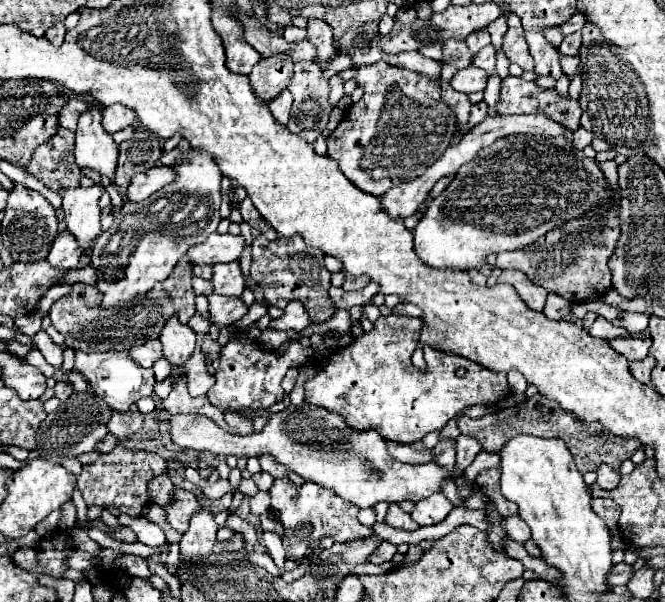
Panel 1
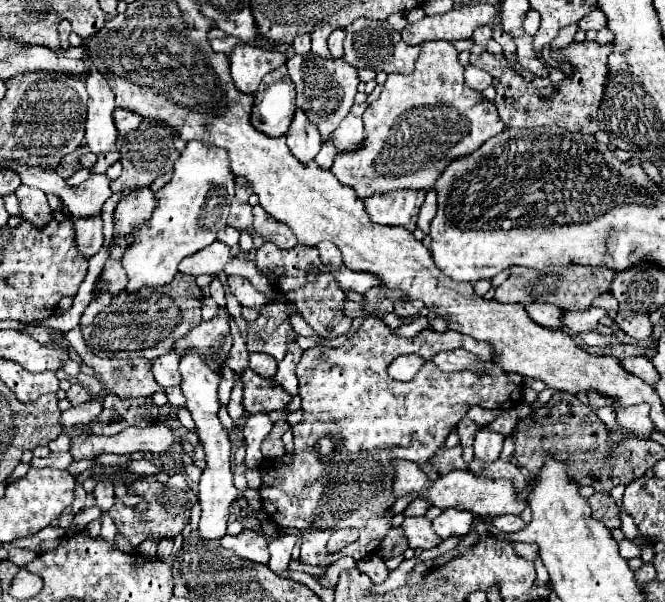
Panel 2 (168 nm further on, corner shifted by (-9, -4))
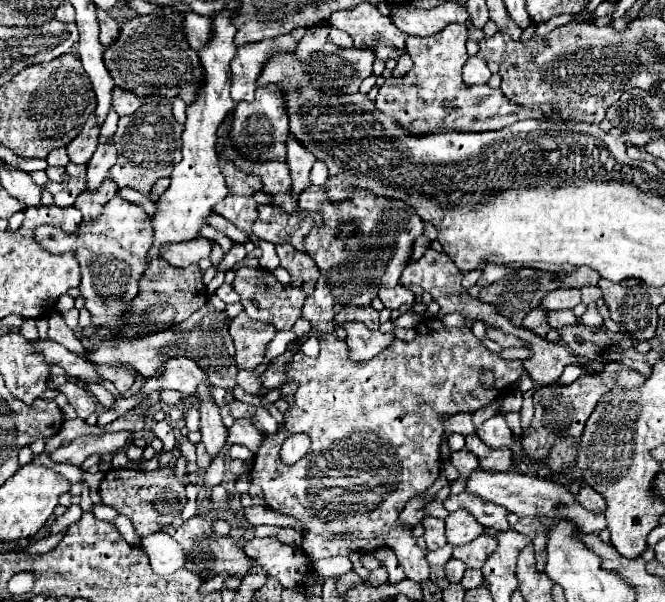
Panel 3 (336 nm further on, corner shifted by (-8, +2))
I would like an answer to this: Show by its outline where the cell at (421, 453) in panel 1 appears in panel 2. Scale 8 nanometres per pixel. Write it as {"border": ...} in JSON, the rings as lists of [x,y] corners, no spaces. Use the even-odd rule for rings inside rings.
{"border":[[[459,445],[453,447],[453,449],[441,447],[429,463],[433,463],[435,471],[439,471],[439,473],[447,473],[449,469],[455,469],[455,467],[457,469],[465,469],[465,463],[461,459],[461,453],[463,453],[463,449]]]}

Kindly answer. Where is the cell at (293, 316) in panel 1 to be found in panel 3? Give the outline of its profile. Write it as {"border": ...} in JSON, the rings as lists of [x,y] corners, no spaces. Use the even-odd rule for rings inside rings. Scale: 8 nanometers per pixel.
{"border":[[[244,311],[232,319],[230,337],[234,341],[236,353],[234,361],[238,369],[254,369],[264,359],[266,345],[274,339],[274,327],[266,327],[266,323],[258,323],[250,319]]]}

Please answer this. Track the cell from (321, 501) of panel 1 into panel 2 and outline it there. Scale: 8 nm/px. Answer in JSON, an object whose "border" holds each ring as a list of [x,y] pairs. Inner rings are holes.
{"border":[[[367,317],[361,327],[353,333],[353,337],[333,349],[333,347],[313,347],[303,351],[303,357],[297,365],[297,379],[299,379],[299,395],[303,401],[303,419],[293,425],[295,435],[295,457],[291,459],[287,453],[281,459],[265,459],[259,467],[263,485],[259,489],[263,507],[271,521],[282,527],[297,529],[303,537],[303,551],[301,561],[307,565],[331,565],[345,553],[333,553],[325,555],[325,545],[333,531],[341,527],[355,527],[359,531],[357,539],[357,561],[365,559],[369,553],[373,553],[387,531],[391,529],[391,517],[387,517],[387,509],[393,505],[391,501],[391,459],[409,459],[421,465],[421,469],[427,469],[431,477],[437,477],[437,471],[427,465],[431,455],[443,445],[447,435],[457,427],[457,423],[463,419],[463,413],[469,409],[469,405],[481,405],[487,409],[511,409],[517,407],[523,401],[523,377],[517,373],[505,373],[491,361],[491,347],[475,341],[473,337],[467,337],[457,331],[433,331],[423,329],[411,339],[405,339],[401,335],[395,335],[379,317]],[[445,349],[467,349],[473,355],[477,355],[485,367],[487,373],[471,373],[471,371],[459,371],[459,373],[443,373],[435,363],[433,357],[439,351]],[[401,353],[417,353],[425,359],[421,371],[415,375],[413,381],[401,383],[391,377],[387,377],[387,365],[399,357]],[[331,433],[337,439],[337,449],[331,461],[317,461],[317,455],[307,455],[307,449],[313,449],[319,437]]]}

